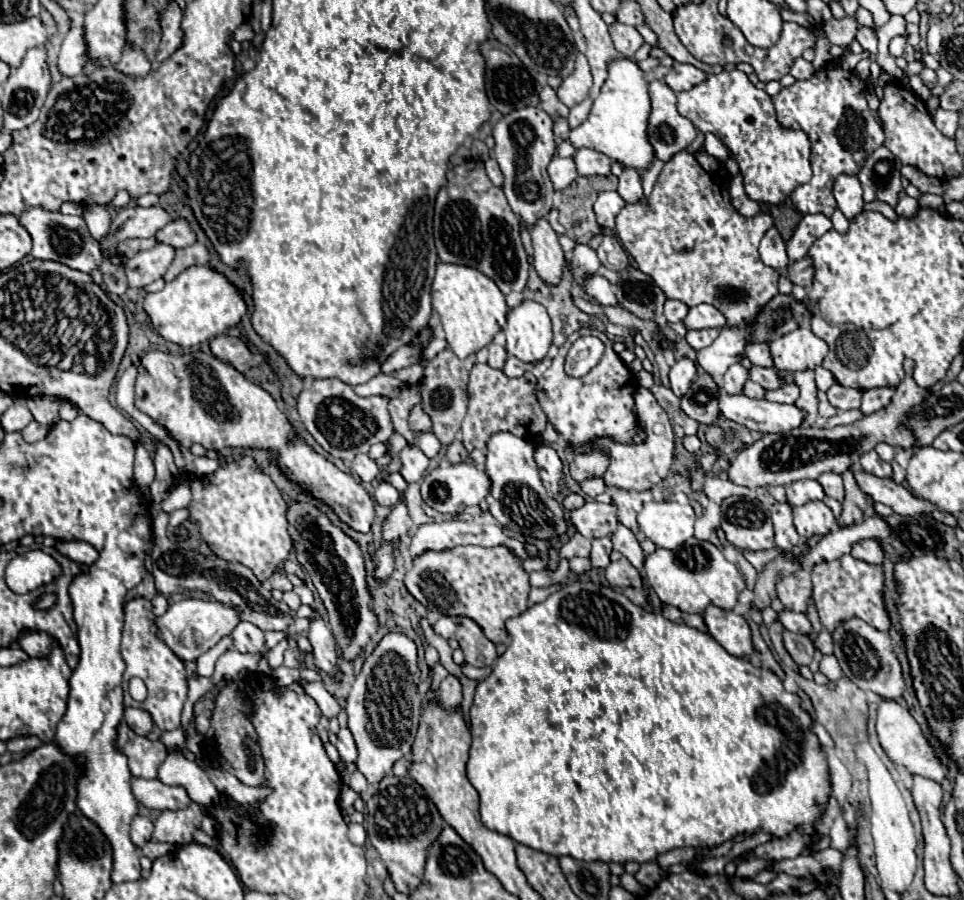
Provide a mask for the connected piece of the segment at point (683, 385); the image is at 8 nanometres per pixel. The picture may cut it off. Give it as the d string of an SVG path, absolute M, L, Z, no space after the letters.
M688 357L676 359L676 363L670 369L670 389L674 391L674 395L682 397L690 389L690 383L694 381L696 373L698 373L698 367L692 359Z

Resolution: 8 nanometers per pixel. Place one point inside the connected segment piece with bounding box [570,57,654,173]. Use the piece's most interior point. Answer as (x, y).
(616, 126)

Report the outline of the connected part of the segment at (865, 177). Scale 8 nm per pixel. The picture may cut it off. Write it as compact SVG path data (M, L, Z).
M884 145L878 147L864 163L858 179L864 189L864 201L884 201L890 207L896 207L898 195L902 191L902 163L894 157Z

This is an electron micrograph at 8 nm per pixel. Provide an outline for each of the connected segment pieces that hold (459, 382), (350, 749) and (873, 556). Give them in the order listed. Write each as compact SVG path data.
M444 349L424 369L424 377L420 381L422 407L430 415L432 425L434 425L434 435L438 437L438 441L444 447L450 445L460 433L460 423L466 415L466 405L468 405L468 391L466 391L468 373L474 363L476 363L476 355L470 355L466 359L458 359L452 349Z
M340 729L338 731L338 743L336 743L336 749L342 757L344 763L354 763L356 757L358 757L358 749L354 745L354 737L350 733L350 729Z
M860 541L852 547L852 557L862 559L872 565L882 565L884 563L884 551L878 541Z

